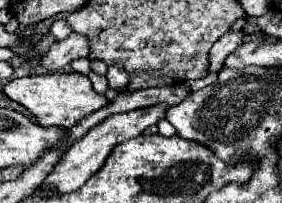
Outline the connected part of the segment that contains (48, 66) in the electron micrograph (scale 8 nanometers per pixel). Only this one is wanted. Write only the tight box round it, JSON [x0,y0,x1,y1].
[42,33,90,71]

